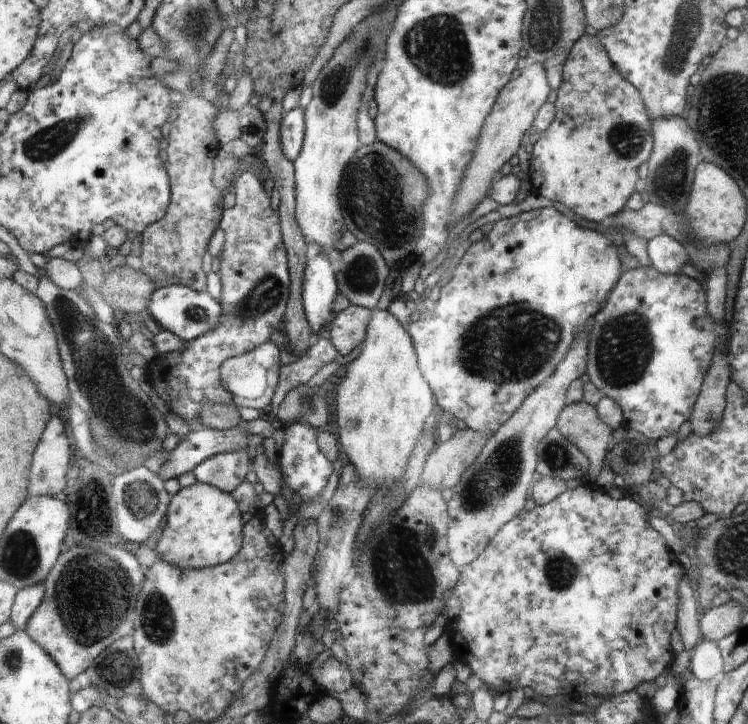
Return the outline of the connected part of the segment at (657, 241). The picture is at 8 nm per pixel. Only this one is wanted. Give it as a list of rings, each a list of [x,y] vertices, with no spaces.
[[[666,234],[648,240],[647,253],[651,266],[665,275],[681,274],[682,267],[690,263],[689,252],[683,243]]]

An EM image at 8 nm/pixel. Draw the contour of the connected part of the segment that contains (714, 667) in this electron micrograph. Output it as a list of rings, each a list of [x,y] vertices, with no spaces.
[[[702,639],[694,648],[690,661],[690,675],[703,681],[716,679],[724,673],[723,658],[715,641]]]

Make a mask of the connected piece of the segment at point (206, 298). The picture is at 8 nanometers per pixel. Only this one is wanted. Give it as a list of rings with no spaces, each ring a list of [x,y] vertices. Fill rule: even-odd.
[[[184,285],[160,286],[153,292],[148,307],[148,316],[154,318],[162,329],[174,333],[186,343],[216,328],[222,316],[222,304],[208,291],[195,291]]]

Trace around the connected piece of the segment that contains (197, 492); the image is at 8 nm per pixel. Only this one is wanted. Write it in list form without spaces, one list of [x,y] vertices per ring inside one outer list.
[[[198,481],[172,495],[166,522],[156,544],[162,560],[174,566],[203,569],[228,562],[243,548],[242,516],[231,493]]]

